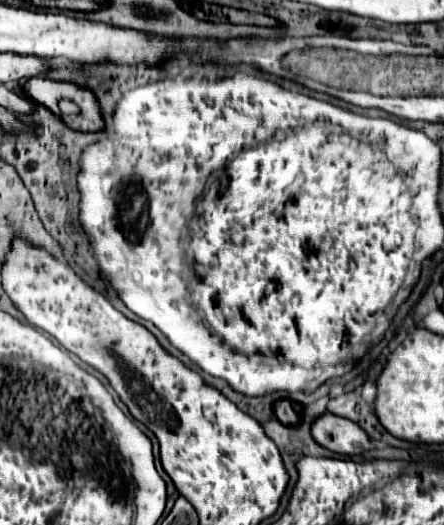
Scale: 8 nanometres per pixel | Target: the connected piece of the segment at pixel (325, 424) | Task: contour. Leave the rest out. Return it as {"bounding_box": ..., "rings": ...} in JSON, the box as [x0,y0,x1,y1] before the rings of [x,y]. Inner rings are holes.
{"bounding_box":[311,412,371,456],"rings":[[[329,412],[317,416],[317,420],[311,424],[311,436],[317,444],[337,454],[353,456],[371,450],[371,440],[367,440],[367,434],[357,424]]]}

